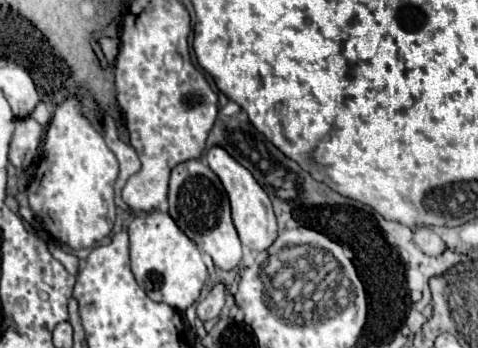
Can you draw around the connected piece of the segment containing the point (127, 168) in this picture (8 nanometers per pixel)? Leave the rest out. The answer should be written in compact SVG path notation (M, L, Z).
M109 115L105 117L105 143L107 143L107 147L115 153L117 161L119 161L119 167L121 167L121 169L119 169L119 177L117 177L117 181L115 181L115 205L121 207L121 209L125 209L127 213L133 213L133 209L123 203L123 199L121 199L121 189L123 189L123 185L127 183L127 179L141 169L141 161L139 161L135 149L133 149L129 143L125 143L125 141L119 139L117 129L115 129L115 123L113 123L113 119L111 119Z

